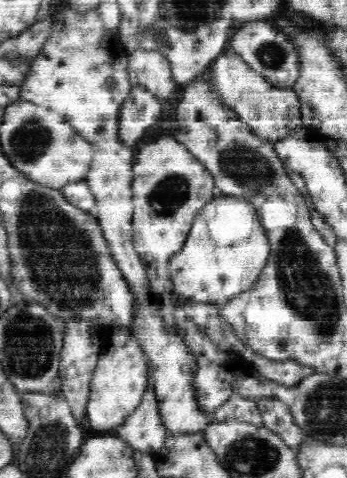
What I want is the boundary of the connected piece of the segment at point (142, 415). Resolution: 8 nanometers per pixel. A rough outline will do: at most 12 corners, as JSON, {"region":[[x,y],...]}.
{"region":[[151,366],[142,402],[116,430],[154,453],[169,434],[159,416]]}

